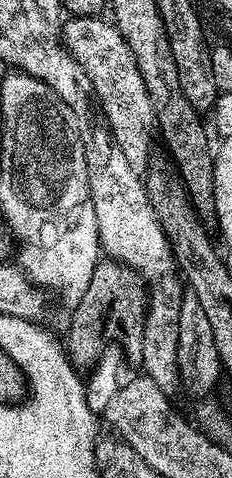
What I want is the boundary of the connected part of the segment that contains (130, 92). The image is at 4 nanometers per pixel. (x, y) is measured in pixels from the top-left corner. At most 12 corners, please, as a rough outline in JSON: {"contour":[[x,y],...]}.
{"contour":[[67,19],[82,66],[116,148],[145,169],[153,107],[115,25]]}

